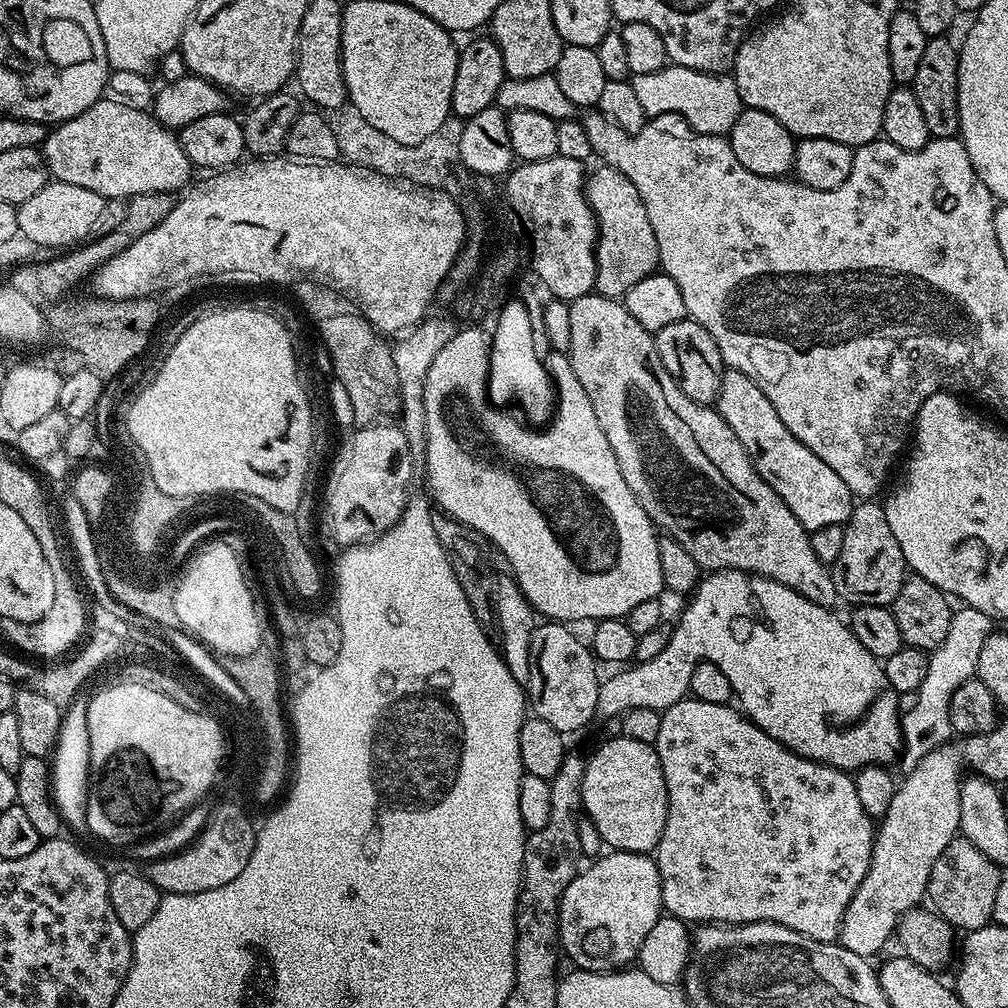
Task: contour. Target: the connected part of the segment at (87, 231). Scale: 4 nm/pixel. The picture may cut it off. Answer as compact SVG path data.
M49 179L38 194L18 205L19 233L43 248L71 249L93 235L93 223L100 216L105 201L105 197L94 194L94 190L86 190L86 186L70 186L70 182Z

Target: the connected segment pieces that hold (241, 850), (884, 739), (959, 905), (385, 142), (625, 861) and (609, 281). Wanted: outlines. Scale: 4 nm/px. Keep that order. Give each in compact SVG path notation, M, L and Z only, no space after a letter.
M236 808L223 809L216 812L216 820L203 833L202 838L190 850L176 853L173 857L153 859L152 865L146 868L146 875L154 886L164 894L202 894L202 890L215 890L216 887L224 885L224 880L232 880L240 868L244 868L244 860L250 860L248 852L254 852L256 842L256 831L248 828L248 820L236 812Z
M733 568L708 572L687 600L688 605L680 621L674 624L672 637L662 654L633 663L609 680L601 679L596 707L601 721L619 717L632 708L649 708L661 713L674 706L674 702L689 695L688 679L693 666L709 660L730 678L732 695L738 704L740 700L744 715L770 734L770 738L785 744L802 758L852 774L868 764L891 765L891 760L901 755L904 734L900 731L900 697L890 686L883 663L858 642L851 627L845 621L843 624L833 609L802 598L802 594L790 590L790 586L782 586L782 582Z
M957 838L938 854L938 862L934 862L930 870L927 899L932 900L931 907L953 929L973 932L993 923L994 898L998 894L1001 875L1001 865L990 862L969 840Z
M353 108L345 109L340 115L343 116L333 119L332 129L335 141L338 142L339 157L347 164L374 170L375 173L382 174L384 177L410 181L411 184L441 187L452 164L455 165L459 161L464 129L464 120L461 117L448 117L438 130L434 130L434 133L426 138L425 142L408 147L375 129Z
M615 850L607 854L576 875L560 899L560 947L585 972L610 972L631 965L664 907L658 866L651 855Z
M599 166L587 173L584 181L584 197L590 210L596 215L596 286L595 295L611 300L623 298L630 286L642 282L660 268L658 238L654 238L654 226L646 215L646 206L634 187L634 182L618 170Z

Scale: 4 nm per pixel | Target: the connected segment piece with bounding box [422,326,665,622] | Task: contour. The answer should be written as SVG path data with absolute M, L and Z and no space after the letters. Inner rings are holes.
M472 326L474 328L461 327L456 331L450 342L443 346L442 350L438 351L438 354L434 357L434 362L430 363L429 372L426 374L425 390L424 390L424 402L425 402L425 414L426 414L426 448L425 456L422 461L422 467L424 472L428 475L428 492L432 495L432 500L437 504L439 511L443 515L448 516L452 520L456 520L460 524L465 524L467 528L472 529L476 533L477 537L489 540L502 555L508 559L508 564L511 575L515 577L521 588L524 589L524 596L528 599L533 608L541 617L547 618L552 622L573 622L572 620L588 620L587 622L595 622L598 620L615 620L617 618L627 617L630 610L634 610L634 606L638 606L638 602L646 602L647 600L654 600L659 597L661 593L665 591L664 579L662 578L662 562L658 562L658 546L660 541L658 539L658 529L655 524L652 523L652 519L646 514L646 510L642 510L642 506L638 502L638 498L634 498L634 494L630 494L630 486L626 486L626 478L622 478L622 470L618 470L618 458L614 458L614 450L610 450L610 442L606 442L606 434L602 434L602 426L598 426L598 418L594 415L594 406L590 406L590 394L586 394L586 390L582 390L582 382L578 382L578 374L574 374L572 369L572 363L569 362L567 355L562 352L549 351L546 357L546 365L549 375L555 381L555 387L558 393L558 403L555 407L555 415L552 417L550 423L543 430L533 430L523 419L515 420L514 417L508 413L503 407L493 404L489 400L488 394L488 370L489 370L489 337L484 335L484 332L480 326Z

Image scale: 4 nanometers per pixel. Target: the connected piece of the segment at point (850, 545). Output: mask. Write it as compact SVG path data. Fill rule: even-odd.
M860 502L855 505L844 525L846 539L842 541L842 551L838 553L832 568L832 577L836 587L836 595L848 606L869 604L887 608L898 598L898 590L902 590L906 579L906 565L902 546L894 538L890 530L890 522L886 522L883 503Z

